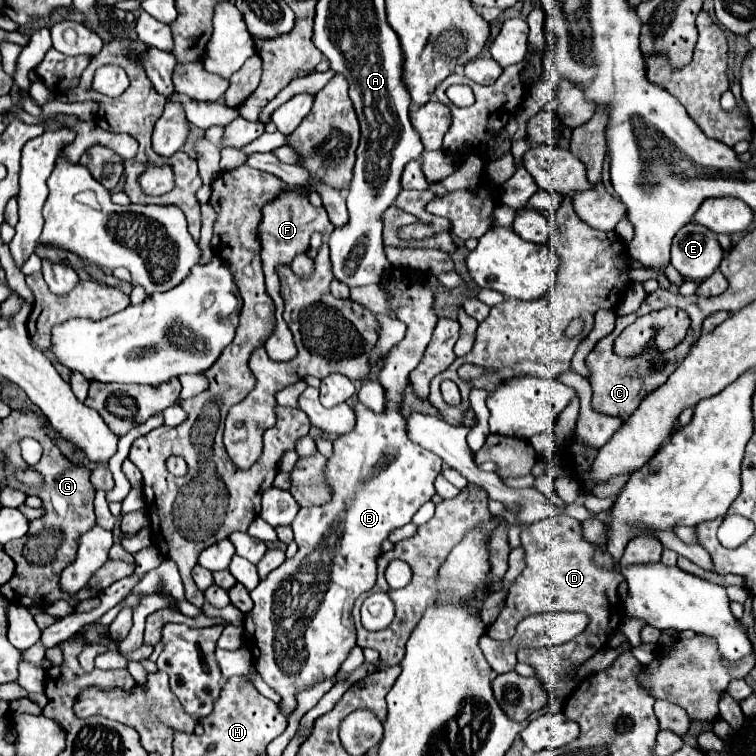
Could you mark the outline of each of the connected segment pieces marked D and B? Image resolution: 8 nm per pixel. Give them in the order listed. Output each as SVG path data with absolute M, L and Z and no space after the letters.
M557 514L553 518L535 522L521 532L521 546L525 548L527 566L519 574L519 578L511 584L509 596L505 600L505 608L497 616L497 620L487 626L487 636L495 640L511 640L515 634L515 626L539 612L583 612L589 616L587 628L575 636L573 640L561 646L549 648L519 648L517 662L527 662L535 666L539 678L543 680L545 688L553 698L567 698L575 690L575 670L589 660L595 652L607 646L609 636L617 630L623 620L623 604L617 596L617 586L623 580L619 572L605 572L603 568L595 566L593 552L595 544L581 538L581 524L579 520Z
M401 272L401 276L405 278L405 288L389 288L389 276L383 280L391 294L391 304L401 308L397 310L397 318L409 326L407 336L395 348L391 348L383 368L379 370L379 382L385 388L385 412L377 416L361 402L355 404L357 426L349 434L333 440L333 456L327 460L327 480L333 486L333 500L319 508L299 510L297 518L291 524L295 532L295 542L299 546L297 554L291 560L285 560L277 570L273 570L265 580L261 580L255 590L251 590L251 600L255 606L247 614L247 620L253 620L253 628L249 630L245 626L245 632L251 632L247 634L251 636L251 640L245 640L245 644L253 654L253 662L261 678L281 696L279 708L285 716L291 716L295 712L295 696L301 690L311 690L311 684L335 676L339 666L347 660L349 652L355 646L355 624L351 618L351 608L355 598L371 590L371 586L375 584L377 556L381 554L379 546L393 528L409 524L413 514L435 494L433 482L443 466L441 458L407 438L405 418L399 414L399 402L409 372L419 364L437 324L437 314L433 312L435 298L423 286L423 274Z

